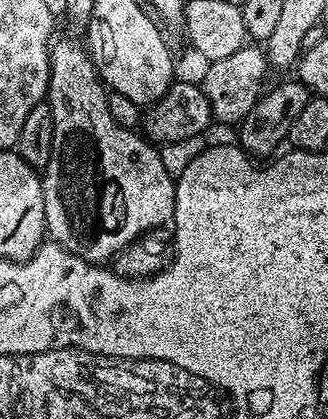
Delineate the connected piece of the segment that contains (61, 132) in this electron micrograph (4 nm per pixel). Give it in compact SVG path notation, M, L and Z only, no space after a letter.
M60 40L52 45L49 54L47 103L55 122L55 142L41 176L45 231L52 243L65 248L72 256L101 266L106 263L104 260L112 261L117 253L146 232L172 221L177 185L163 167L160 151L144 135L136 136L134 129L119 126L119 122L111 118L107 88L93 66L93 57L75 41Z

